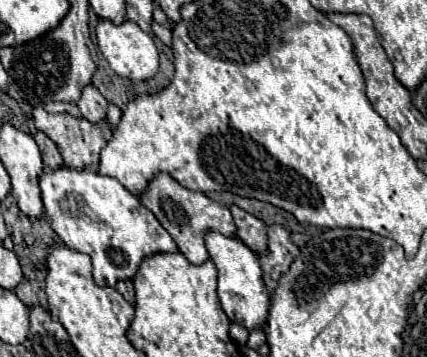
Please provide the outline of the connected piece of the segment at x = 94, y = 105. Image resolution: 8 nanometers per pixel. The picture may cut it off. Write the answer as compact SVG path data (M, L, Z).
M87 85L81 93L81 99L77 101L77 107L81 109L83 117L91 123L101 123L105 113L107 113L107 99L93 87L93 85Z

